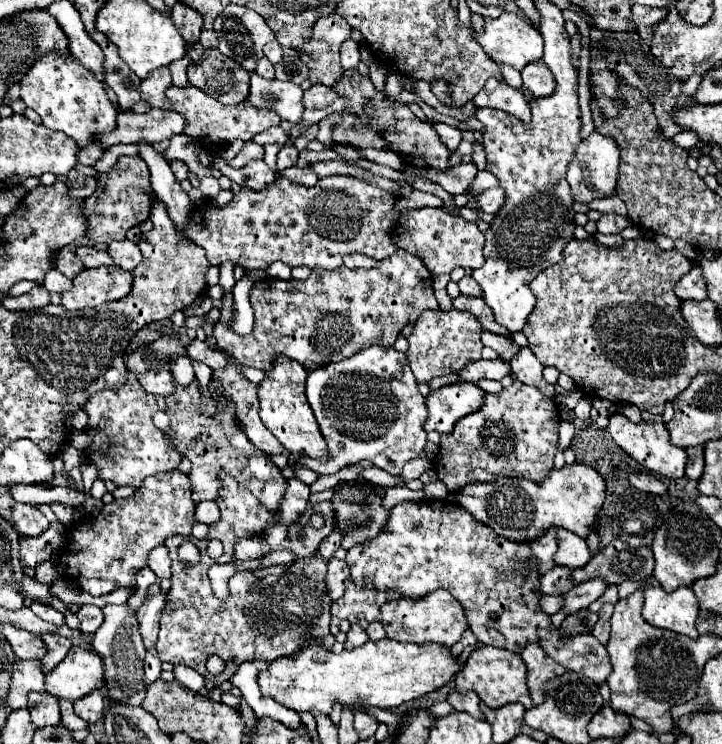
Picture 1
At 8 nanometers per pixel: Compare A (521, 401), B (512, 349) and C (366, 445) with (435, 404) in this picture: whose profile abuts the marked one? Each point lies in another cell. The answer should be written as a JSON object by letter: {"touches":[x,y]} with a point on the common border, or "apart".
{"A":{"touches":[465,416]},"B":"apart","C":{"touches":[427,415]}}

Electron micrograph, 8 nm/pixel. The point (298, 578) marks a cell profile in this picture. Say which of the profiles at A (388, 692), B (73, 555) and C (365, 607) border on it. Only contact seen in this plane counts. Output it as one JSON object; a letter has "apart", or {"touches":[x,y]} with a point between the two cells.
{"A":{"touches":[296,653]},"B":{"touches":[173,536]},"C":{"touches":[330,618]}}

